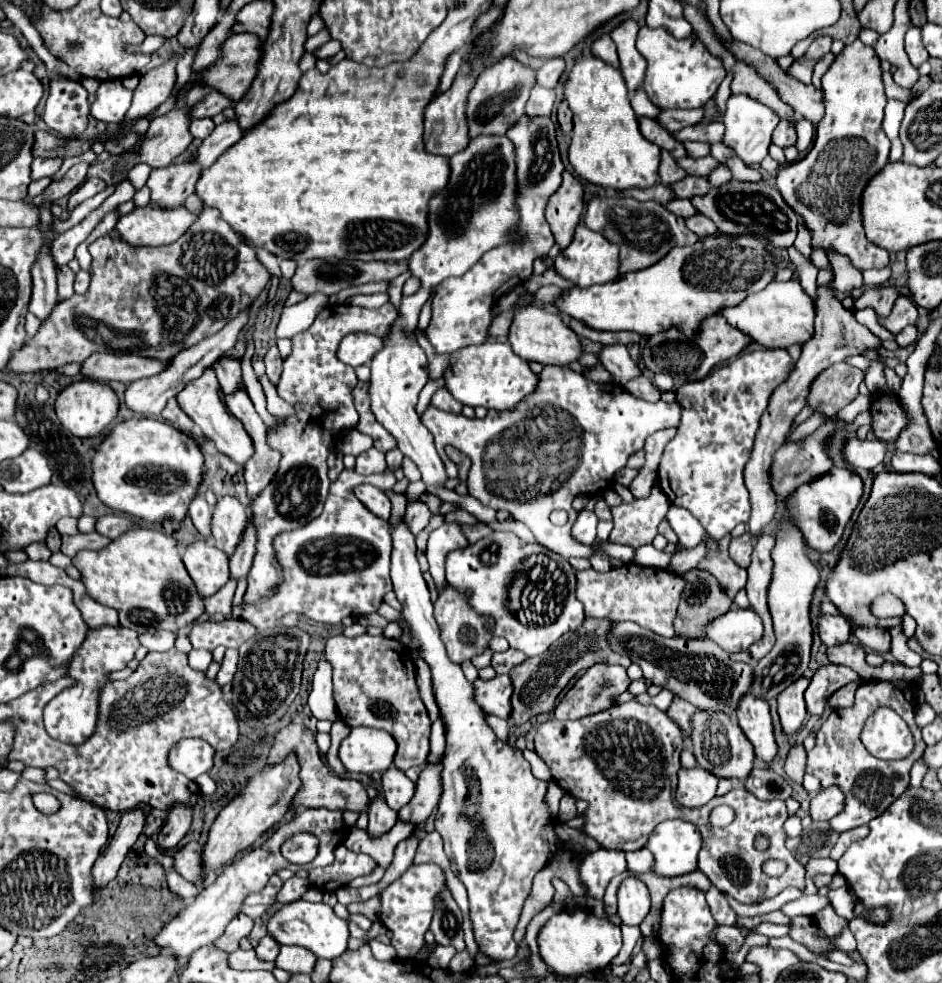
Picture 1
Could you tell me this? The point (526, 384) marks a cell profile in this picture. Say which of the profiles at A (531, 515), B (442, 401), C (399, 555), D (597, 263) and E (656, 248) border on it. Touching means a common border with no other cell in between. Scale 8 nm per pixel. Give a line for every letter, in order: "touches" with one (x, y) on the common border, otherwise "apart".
A: touches (519, 402)
B: touches (453, 396)
C: apart
D: apart
E: apart

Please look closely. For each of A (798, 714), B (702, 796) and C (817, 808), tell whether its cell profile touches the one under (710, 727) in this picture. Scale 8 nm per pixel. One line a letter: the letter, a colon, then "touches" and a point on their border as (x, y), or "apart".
A: apart
B: touches (708, 772)
C: apart

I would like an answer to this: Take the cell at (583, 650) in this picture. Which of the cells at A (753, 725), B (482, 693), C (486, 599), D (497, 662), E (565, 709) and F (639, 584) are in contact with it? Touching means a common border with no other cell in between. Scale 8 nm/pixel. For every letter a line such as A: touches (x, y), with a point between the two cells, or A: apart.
A: apart
B: touches (511, 696)
C: touches (556, 639)
D: touches (516, 665)
E: touches (606, 662)
F: touches (601, 617)

